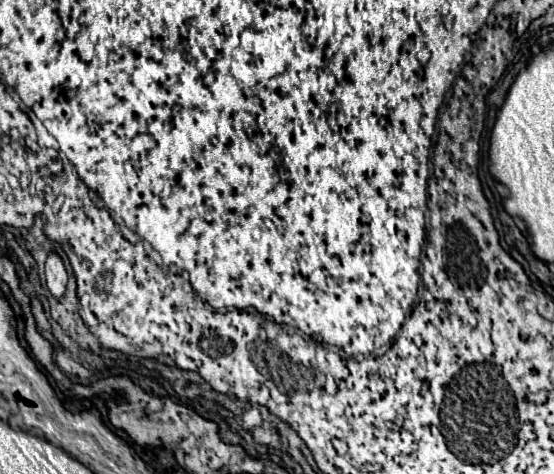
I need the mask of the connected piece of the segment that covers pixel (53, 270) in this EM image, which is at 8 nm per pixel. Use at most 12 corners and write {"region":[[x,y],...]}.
{"region":[[58,253],[46,259],[46,283],[52,295],[62,297],[68,273]]}

